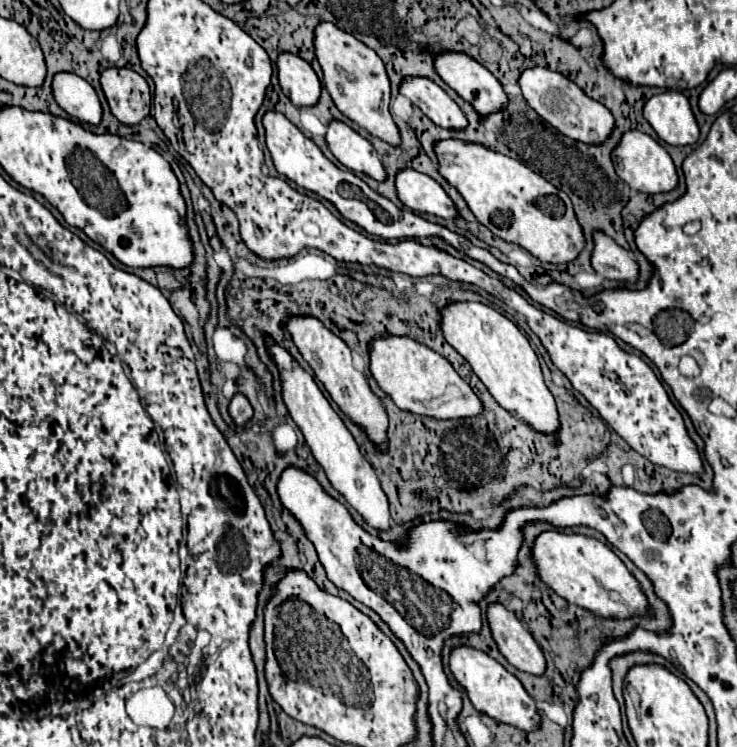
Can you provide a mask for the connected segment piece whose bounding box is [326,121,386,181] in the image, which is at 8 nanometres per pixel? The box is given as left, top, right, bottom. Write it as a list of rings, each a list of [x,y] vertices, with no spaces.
[[[332,121],[328,125],[326,135],[328,147],[334,153],[334,157],[348,169],[356,173],[364,173],[376,181],[386,181],[386,169],[372,147],[370,141],[366,141],[362,135],[358,135],[352,127],[348,127],[342,121]]]

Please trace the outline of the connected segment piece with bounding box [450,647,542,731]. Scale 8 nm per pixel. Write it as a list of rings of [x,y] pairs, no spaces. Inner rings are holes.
[[[472,647],[454,649],[450,655],[450,669],[456,681],[466,689],[472,705],[478,711],[524,731],[536,731],[540,727],[542,715],[536,709],[536,701],[526,693],[522,683],[512,673],[508,673],[498,661],[494,661],[484,651],[478,651]]]

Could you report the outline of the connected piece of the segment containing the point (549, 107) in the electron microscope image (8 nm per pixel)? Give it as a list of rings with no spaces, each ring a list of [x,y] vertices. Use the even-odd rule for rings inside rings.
[[[534,67],[522,73],[520,87],[522,87],[522,95],[528,101],[528,105],[562,135],[574,141],[588,143],[588,145],[602,145],[610,137],[614,129],[612,113],[602,103],[586,97],[584,91],[568,77],[556,71],[550,71],[546,67]]]

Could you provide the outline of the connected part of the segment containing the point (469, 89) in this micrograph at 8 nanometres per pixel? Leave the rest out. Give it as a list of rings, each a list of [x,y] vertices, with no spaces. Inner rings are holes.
[[[464,53],[440,55],[436,59],[436,71],[444,79],[444,83],[448,83],[466,103],[470,103],[474,107],[474,111],[478,115],[488,117],[492,113],[504,111],[508,107],[508,95],[504,93],[504,87],[500,85],[500,81],[484,65],[480,65],[478,61],[474,61],[468,55],[464,55]]]

